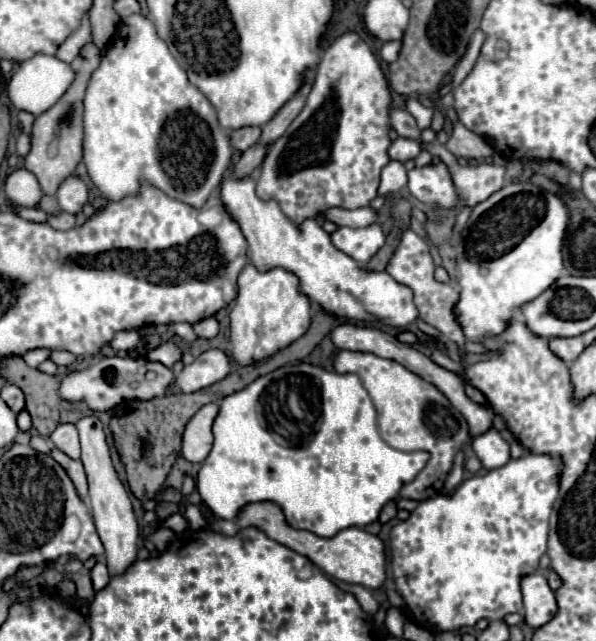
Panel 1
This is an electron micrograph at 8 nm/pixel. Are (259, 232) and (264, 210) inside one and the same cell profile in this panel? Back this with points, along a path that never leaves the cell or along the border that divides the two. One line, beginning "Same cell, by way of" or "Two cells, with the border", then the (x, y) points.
Same cell, by way of (262, 221)

